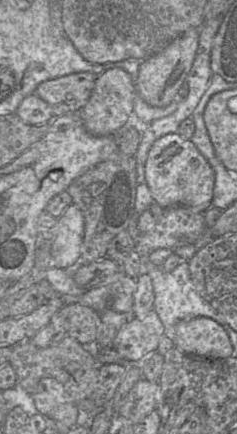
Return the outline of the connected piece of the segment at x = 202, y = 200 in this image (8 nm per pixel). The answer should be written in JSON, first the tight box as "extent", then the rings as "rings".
{"extent":[145,132,214,213],"rings":[[[178,132],[166,134],[153,143],[145,177],[155,202],[163,209],[183,205],[204,213],[212,206],[214,171],[194,143]]]}

